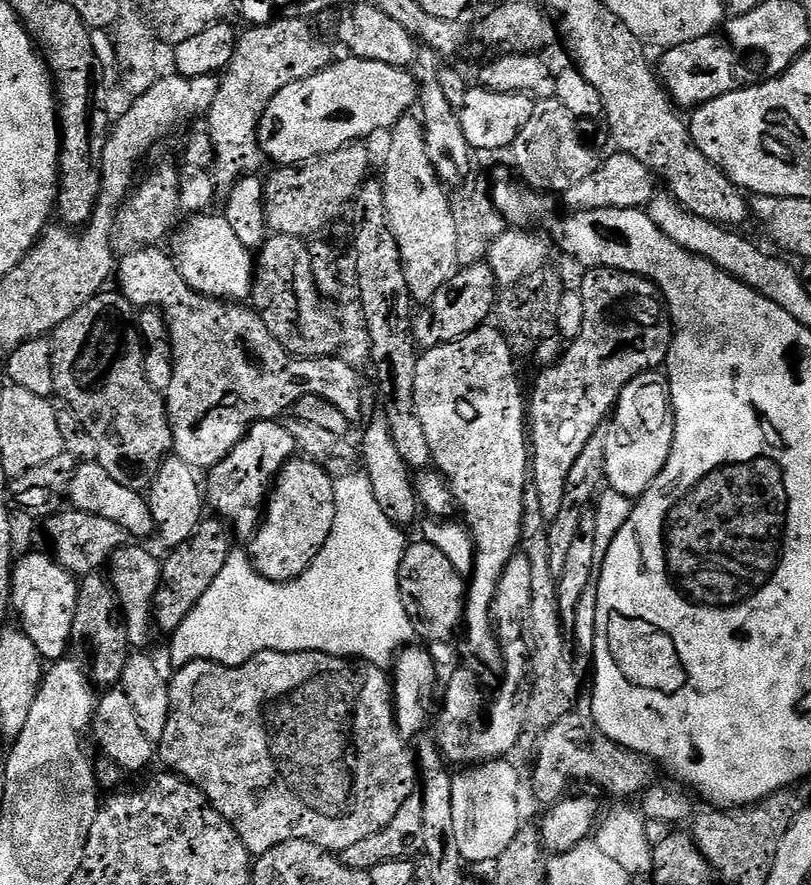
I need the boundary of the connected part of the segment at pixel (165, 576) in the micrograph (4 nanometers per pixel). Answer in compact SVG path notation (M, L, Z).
M219 518L201 519L200 525L182 542L178 547L171 549L167 553L168 557L163 557L160 570L160 589L156 591L156 603L154 605L154 624L165 634L176 631L178 626L198 606L202 594L218 578L222 566L226 566L226 558L234 550L234 540L230 535L230 529L223 520Z

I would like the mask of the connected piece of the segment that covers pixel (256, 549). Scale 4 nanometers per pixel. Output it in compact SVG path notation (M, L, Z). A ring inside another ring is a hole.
M307 458L289 460L270 489L266 511L250 541L256 573L279 584L298 578L309 568L322 546L326 546L335 513L334 480L330 473Z

